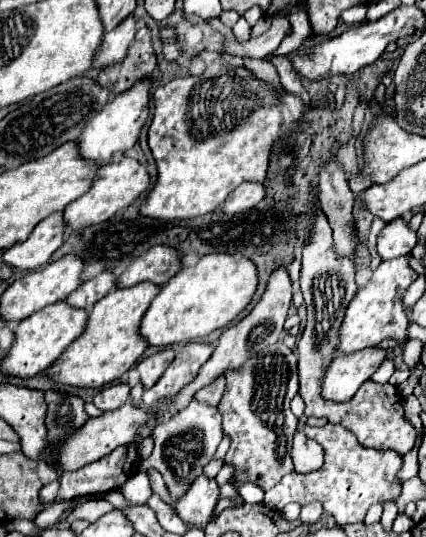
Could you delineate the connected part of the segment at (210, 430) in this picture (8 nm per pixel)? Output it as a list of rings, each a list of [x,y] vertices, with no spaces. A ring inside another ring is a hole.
[[[192,398],[184,410],[180,410],[166,422],[158,424],[154,428],[152,438],[154,438],[154,452],[150,458],[140,462],[140,468],[144,466],[144,470],[148,468],[158,470],[166,480],[172,500],[176,502],[186,492],[186,486],[190,486],[190,482],[212,460],[214,450],[222,440],[222,418],[216,406],[198,402],[196,398]]]

